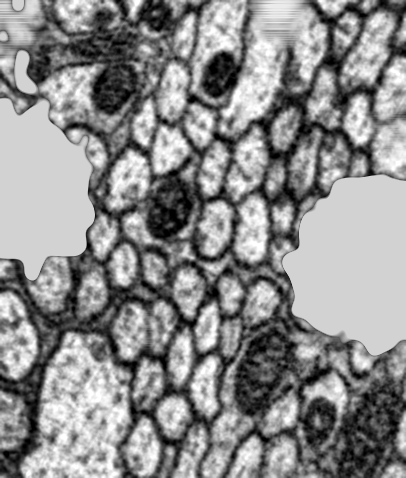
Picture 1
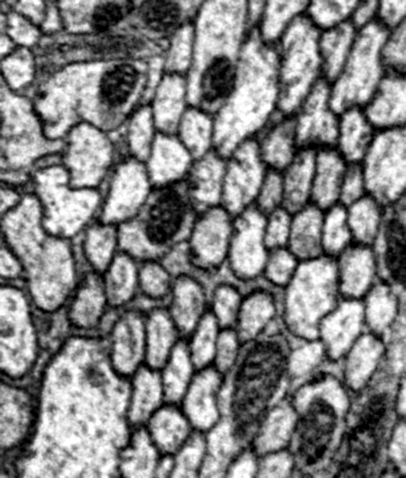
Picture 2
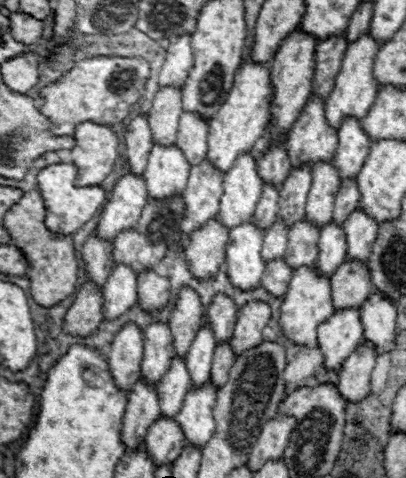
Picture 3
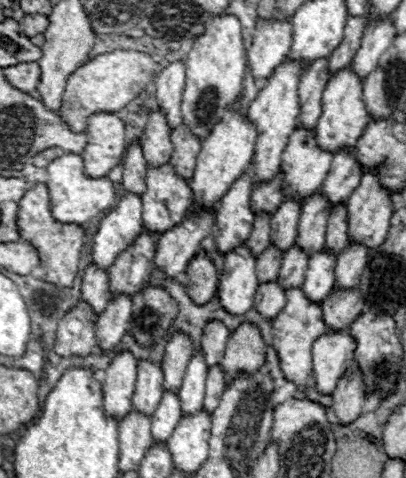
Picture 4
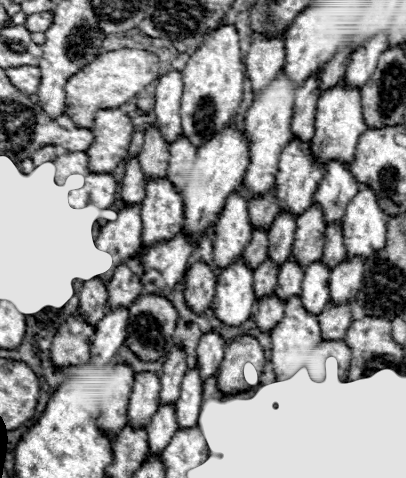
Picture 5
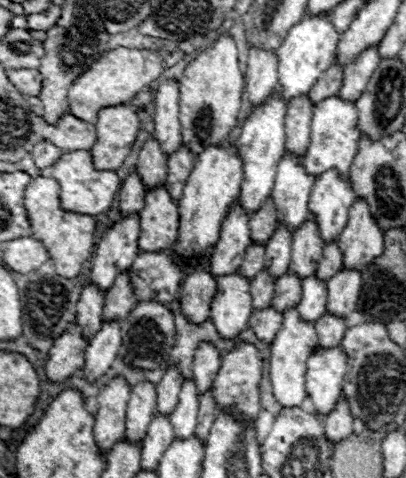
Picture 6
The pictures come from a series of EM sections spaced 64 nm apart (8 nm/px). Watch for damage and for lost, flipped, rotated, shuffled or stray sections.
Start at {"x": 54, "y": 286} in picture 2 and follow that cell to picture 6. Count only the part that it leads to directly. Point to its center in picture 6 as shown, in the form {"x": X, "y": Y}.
{"x": 69, "y": 239}

